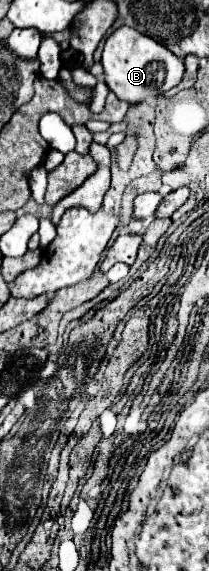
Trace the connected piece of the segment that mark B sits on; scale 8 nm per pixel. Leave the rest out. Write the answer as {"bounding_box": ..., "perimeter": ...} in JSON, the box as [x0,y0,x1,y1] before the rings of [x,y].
{"bounding_box":[102,26,184,104],"perimeter":[[[122,26],[114,30],[104,44],[102,52],[102,66],[104,66],[104,82],[120,100],[128,104],[144,102],[146,98],[160,96],[162,92],[174,88],[184,76],[184,62],[182,58],[174,56],[162,44],[152,40],[150,36],[142,36],[138,30],[130,26]]]}

